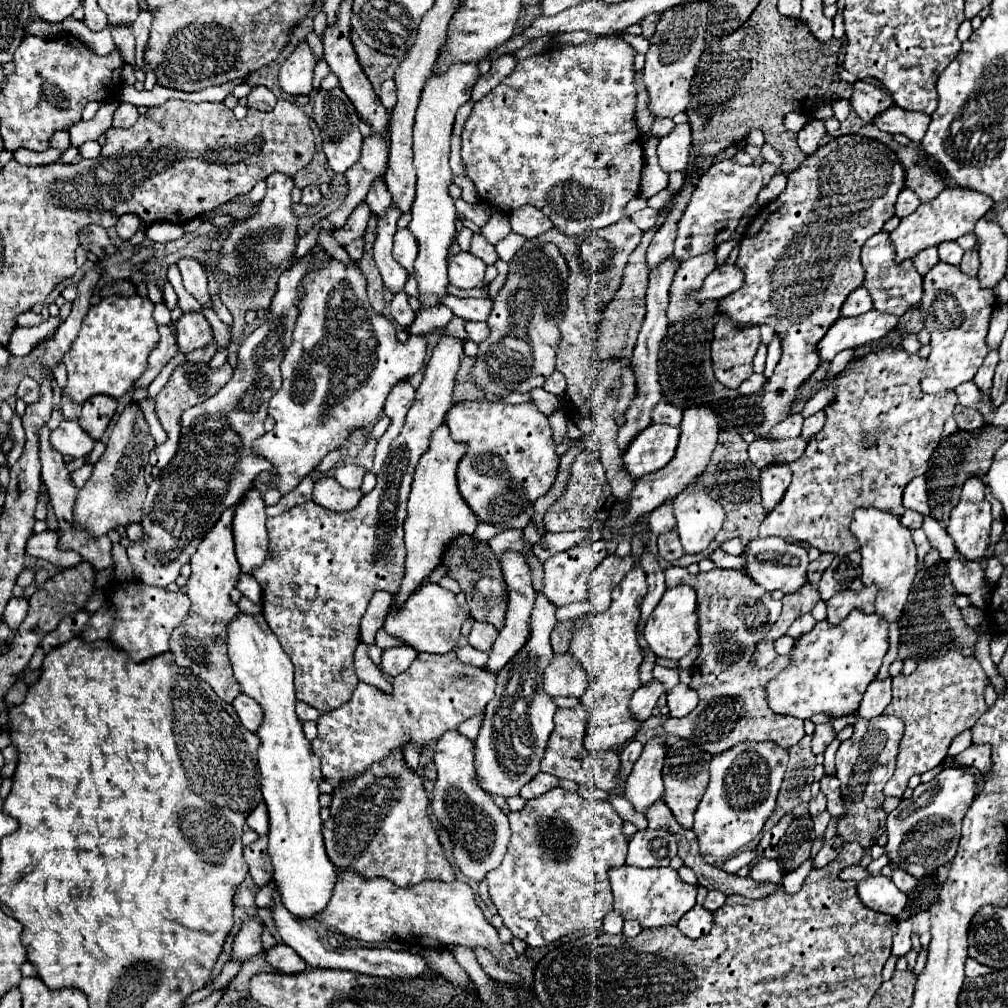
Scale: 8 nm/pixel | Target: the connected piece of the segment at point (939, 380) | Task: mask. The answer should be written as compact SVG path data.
M938 262L928 274L924 274L924 296L920 312L924 316L924 328L930 332L932 352L926 358L926 370L922 376L922 390L938 394L942 390L954 390L958 384L974 378L982 366L988 344L986 332L998 300L992 288L982 288L976 276L964 274L958 266Z

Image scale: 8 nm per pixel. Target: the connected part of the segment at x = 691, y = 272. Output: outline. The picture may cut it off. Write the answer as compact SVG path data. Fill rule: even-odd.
M706 254L700 258L690 258L684 266L678 266L674 282L670 286L670 306L668 306L668 320L680 322L682 316L694 314L702 304L692 300L690 294L702 288L704 278L716 268L714 254Z

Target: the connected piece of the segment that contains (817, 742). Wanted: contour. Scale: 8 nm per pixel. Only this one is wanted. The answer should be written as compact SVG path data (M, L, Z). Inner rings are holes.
M818 724L814 730L814 738L812 738L812 752L822 754L834 738L836 738L836 732L834 732L832 724Z

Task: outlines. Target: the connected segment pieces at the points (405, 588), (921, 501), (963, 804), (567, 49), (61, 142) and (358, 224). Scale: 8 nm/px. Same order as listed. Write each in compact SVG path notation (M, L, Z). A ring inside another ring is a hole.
M442 422L432 434L430 434L430 444L428 450L420 456L420 462L414 472L414 482L412 482L412 492L408 498L408 516L404 522L404 532L406 532L406 574L402 580L402 588L394 598L394 604L402 604L412 590L416 590L424 578L440 564L440 556L444 552L444 546L456 534L468 534L474 532L480 520L472 514L474 510L466 504L462 498L458 484L456 484L456 466L464 458L468 446L464 442L456 442L450 436L448 424Z
M916 476L908 482L906 490L904 490L904 508L916 510L922 516L930 514L930 506L928 506L928 492L926 492L926 478L924 476Z
M944 768L928 784L920 784L910 800L902 800L898 808L894 808L888 814L886 856L890 858L890 864L894 868L912 874L914 878L924 878L934 874L940 866L952 862L960 840L960 822L968 806L972 804L974 794L976 794L974 776L958 768ZM922 832L934 832L934 834L932 836L926 834L922 838Z
M610 34L610 36L596 36L590 42L578 44L578 46L554 46L548 48L542 54L524 58L516 64L510 76L506 76L494 90L492 94L484 96L480 102L474 104L474 110L470 118L466 120L464 132L462 132L462 160L468 166L468 178L474 182L480 200L488 202L490 206L502 210L502 212L514 212L524 204L536 206L542 210L552 224L564 234L564 236L582 236L586 232L610 226L624 218L624 206L638 194L640 188L640 172L644 166L644 154L642 154L642 140L640 132L636 130L634 122L634 108L636 108L636 88L634 88L634 56L636 50L620 36L620 34Z
M58 131L52 136L52 148L58 148L64 152L66 148L70 148L70 134L68 131Z
M364 202L360 206L356 206L352 210L352 214L348 216L346 224L342 228L336 228L332 230L332 238L340 244L340 246L348 246L350 242L354 242L356 238L360 238L366 230L366 224L368 224L368 218L370 218L370 210L368 206L364 206Z

